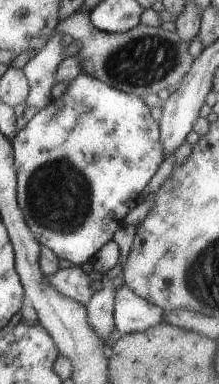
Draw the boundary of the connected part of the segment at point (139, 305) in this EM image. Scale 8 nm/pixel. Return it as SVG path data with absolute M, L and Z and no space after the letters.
M127 284L115 289L114 324L122 334L139 333L163 322L164 311L139 297Z

